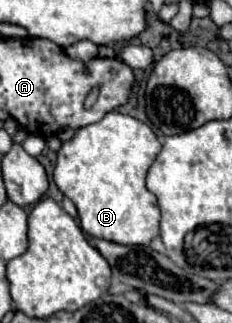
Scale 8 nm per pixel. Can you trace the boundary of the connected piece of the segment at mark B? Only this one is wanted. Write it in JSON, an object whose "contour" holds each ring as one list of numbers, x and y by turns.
{"contour":[[121,112,105,114,103,120,83,126,81,130,75,132,75,136,69,142,63,142,61,150,57,152,53,178,59,190,73,200,85,234,127,246,147,246,153,238,159,236,161,214,157,208,157,198,145,186,147,170,151,168,159,152,161,152,161,142,157,140,155,132,145,122]]}

